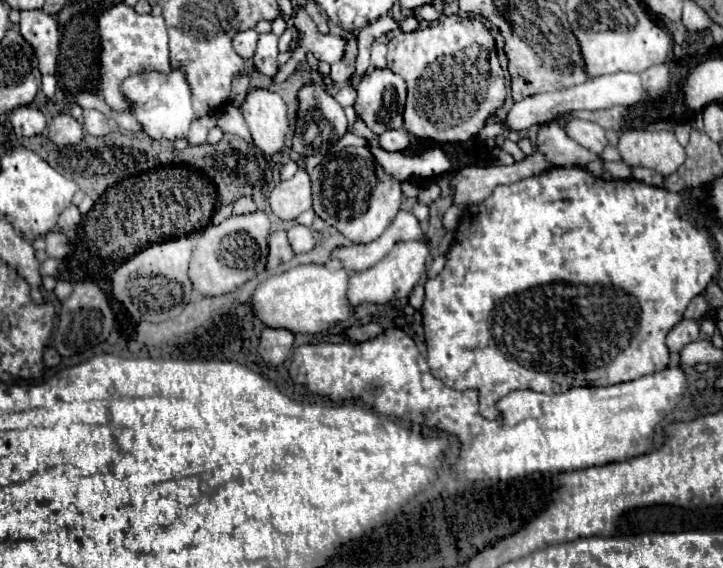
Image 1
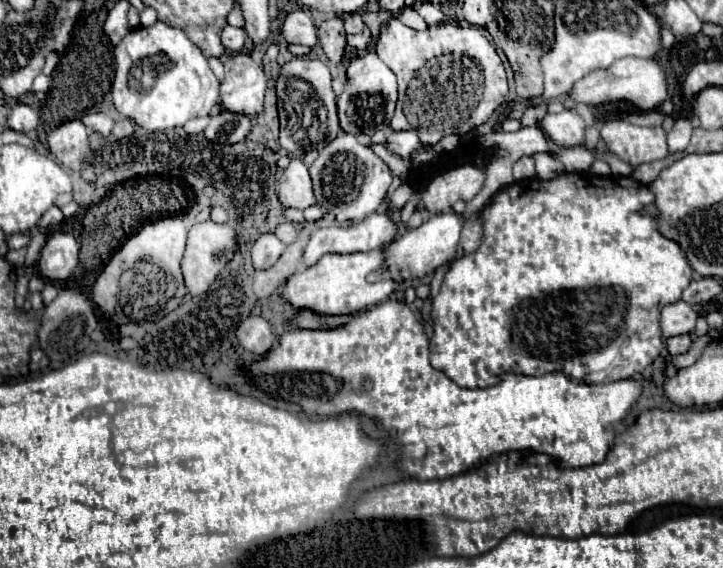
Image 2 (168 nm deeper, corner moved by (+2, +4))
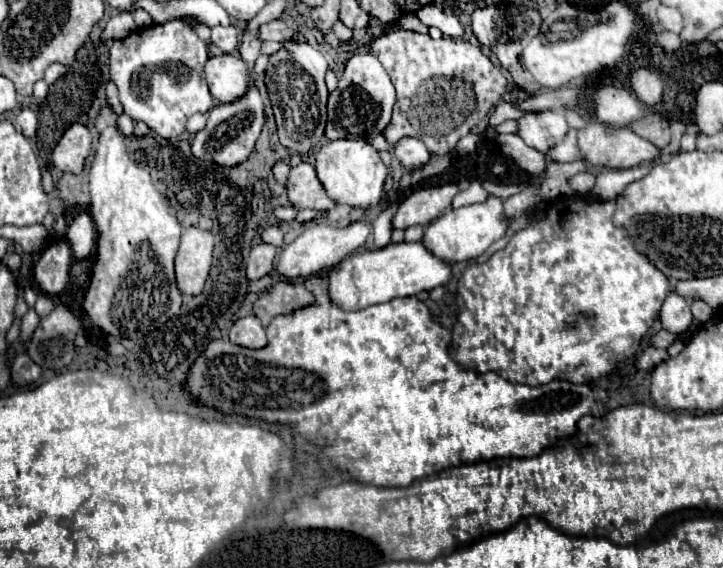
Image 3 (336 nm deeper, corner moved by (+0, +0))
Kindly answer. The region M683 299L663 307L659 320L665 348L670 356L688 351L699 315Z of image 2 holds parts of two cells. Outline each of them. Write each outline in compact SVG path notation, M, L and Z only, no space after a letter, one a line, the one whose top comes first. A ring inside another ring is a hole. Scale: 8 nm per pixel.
M683 299L663 307L659 320L663 340L683 334L693 335L699 315Z
M683 334L675 337L668 337L664 340L665 348L670 356L678 355L680 353L685 353L688 351L691 343L693 341L693 335Z

